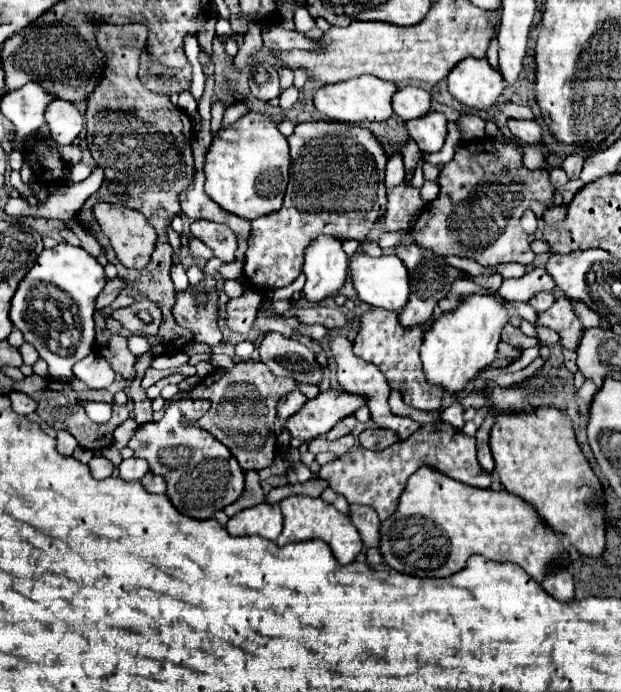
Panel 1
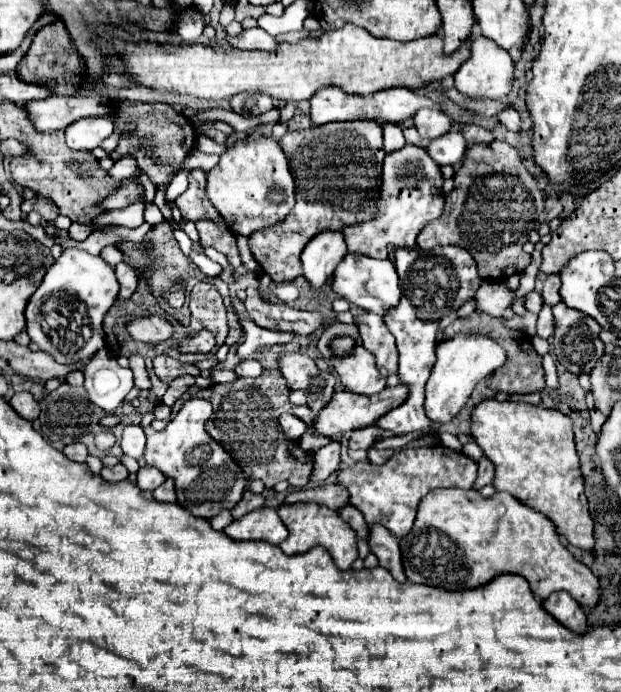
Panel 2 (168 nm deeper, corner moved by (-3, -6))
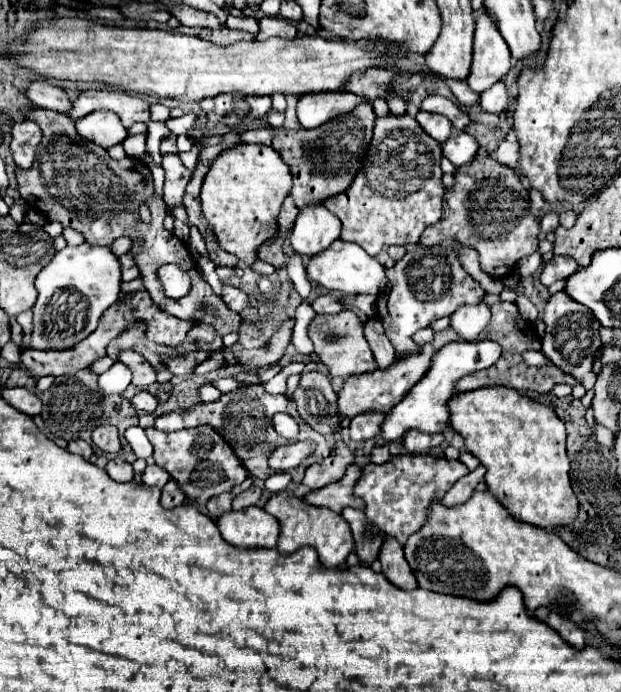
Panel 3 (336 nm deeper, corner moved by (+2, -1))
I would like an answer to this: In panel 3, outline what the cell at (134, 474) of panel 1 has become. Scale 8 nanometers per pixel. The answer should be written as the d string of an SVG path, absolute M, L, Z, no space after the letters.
M155 463L147 465L145 471L141 473L141 481L145 485L155 485L155 487L163 487L169 481L169 473L165 473L165 469L159 469Z

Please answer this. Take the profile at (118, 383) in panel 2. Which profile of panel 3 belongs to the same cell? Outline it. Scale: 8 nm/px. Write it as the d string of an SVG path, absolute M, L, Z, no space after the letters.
M115 363L109 371L99 375L99 389L103 395L115 395L115 393L123 393L127 389L127 385L131 383L131 369L123 363Z

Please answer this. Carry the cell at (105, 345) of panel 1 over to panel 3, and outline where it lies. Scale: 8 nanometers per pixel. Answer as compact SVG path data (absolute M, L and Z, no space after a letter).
M127 349L127 351L121 351L121 355L119 355L119 361L121 363L125 363L127 367L131 367L131 371L133 371L133 385L135 387L139 387L139 389L145 389L145 387L149 387L151 383L155 383L155 367L143 357L143 355L139 355L137 351L131 351L131 349Z

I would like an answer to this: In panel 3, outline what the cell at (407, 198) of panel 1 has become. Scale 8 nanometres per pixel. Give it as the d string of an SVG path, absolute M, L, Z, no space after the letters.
M409 115L403 117L385 117L375 121L375 135L369 145L369 155L365 155L363 169L357 173L353 185L341 193L341 197L331 197L325 201L325 207L337 215L343 223L341 239L357 243L369 255L379 255L383 245L405 245L419 243L419 237L427 225L433 225L443 215L443 193L441 183L441 145L433 141L423 129L417 127L417 121Z

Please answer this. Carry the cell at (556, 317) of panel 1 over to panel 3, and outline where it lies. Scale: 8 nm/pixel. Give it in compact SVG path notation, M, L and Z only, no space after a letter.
M559 291L549 297L545 307L545 335L541 337L543 353L549 357L553 365L557 365L563 373L575 377L585 389L593 389L595 385L595 373L593 373L593 357L597 349L601 347L599 339L599 321L593 317L585 305L571 301L571 297L565 291Z

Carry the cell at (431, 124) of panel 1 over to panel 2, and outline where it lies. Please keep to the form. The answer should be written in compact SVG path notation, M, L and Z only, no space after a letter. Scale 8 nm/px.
M450 130L448 134L436 138L428 148L428 154L440 164L440 166L456 166L464 160L464 154L468 150L468 144L464 140L464 136L456 130Z

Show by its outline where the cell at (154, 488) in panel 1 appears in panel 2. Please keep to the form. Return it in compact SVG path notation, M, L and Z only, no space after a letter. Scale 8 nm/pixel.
M166 480L160 488L154 490L154 498L158 502L176 502L176 490L174 490L174 480Z

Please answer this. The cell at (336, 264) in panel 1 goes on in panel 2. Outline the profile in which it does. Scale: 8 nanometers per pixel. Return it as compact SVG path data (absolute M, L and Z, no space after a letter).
M324 230L322 234L316 234L314 240L306 244L300 256L304 266L304 278L316 290L322 288L324 284L330 284L332 274L344 256L346 256L346 242L342 232Z

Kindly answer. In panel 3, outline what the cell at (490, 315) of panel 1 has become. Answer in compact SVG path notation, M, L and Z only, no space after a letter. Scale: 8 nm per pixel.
M477 339L477 341L453 341L443 345L431 359L431 367L423 375L421 381L413 385L413 389L405 395L405 399L395 405L381 427L383 439L397 441L403 437L407 429L419 429L425 433L441 433L449 421L449 401L455 395L455 385L461 377L491 367L501 357L501 347L495 341L489 339Z

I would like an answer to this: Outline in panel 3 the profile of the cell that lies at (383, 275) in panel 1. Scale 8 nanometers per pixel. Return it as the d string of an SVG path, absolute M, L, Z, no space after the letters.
M337 239L329 249L307 261L307 275L321 287L337 291L341 295L379 295L389 283L385 267L375 257L365 253L359 245L341 239Z

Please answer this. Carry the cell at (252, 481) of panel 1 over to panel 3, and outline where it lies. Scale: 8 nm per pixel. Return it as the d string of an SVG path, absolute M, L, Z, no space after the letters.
M253 485L251 489L247 489L247 491L239 493L239 495L233 499L233 509L235 509L235 511L239 511L239 509L245 509L245 507L257 505L257 501L259 501L261 493L263 493L263 489L261 489L261 487L255 487L255 485Z

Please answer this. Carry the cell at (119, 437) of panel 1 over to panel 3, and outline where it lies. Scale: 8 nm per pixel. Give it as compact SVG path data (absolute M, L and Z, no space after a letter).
M139 425L129 427L129 429L125 431L125 439L127 439L129 447L133 449L133 453L135 453L137 457L147 459L147 457L153 453L153 447L151 447L151 443L149 443L143 427L139 427Z

